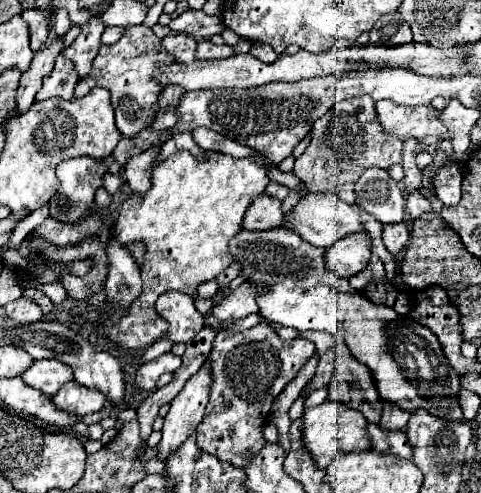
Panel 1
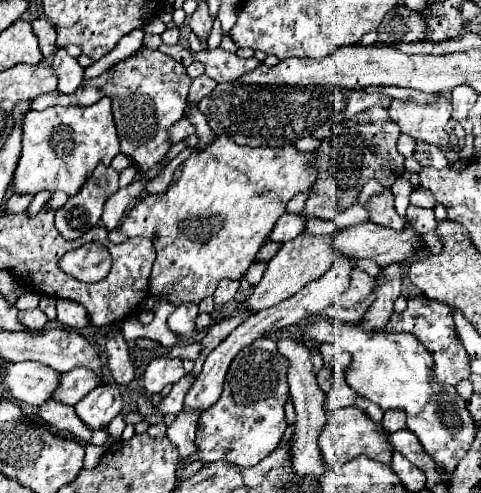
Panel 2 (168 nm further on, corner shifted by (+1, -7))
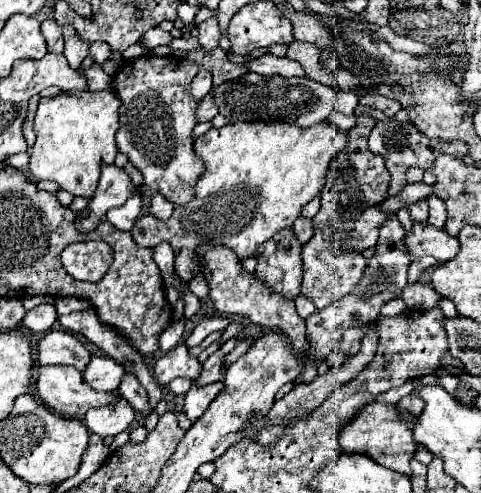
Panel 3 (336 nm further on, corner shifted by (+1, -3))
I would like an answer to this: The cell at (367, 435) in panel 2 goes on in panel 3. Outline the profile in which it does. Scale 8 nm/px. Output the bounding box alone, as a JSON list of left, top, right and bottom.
[338,402,416,476]

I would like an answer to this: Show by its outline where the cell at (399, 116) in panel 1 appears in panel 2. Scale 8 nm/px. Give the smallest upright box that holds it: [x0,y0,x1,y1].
[388,94,452,148]

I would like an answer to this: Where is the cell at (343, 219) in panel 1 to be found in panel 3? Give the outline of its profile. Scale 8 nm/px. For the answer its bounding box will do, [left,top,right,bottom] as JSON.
[404,224,458,262]

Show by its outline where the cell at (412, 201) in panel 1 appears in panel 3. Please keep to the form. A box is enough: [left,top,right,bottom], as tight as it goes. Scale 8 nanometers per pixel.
[408,200,428,222]

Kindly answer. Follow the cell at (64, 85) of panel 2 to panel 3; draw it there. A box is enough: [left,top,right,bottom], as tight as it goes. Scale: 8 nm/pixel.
[62,26,88,70]

